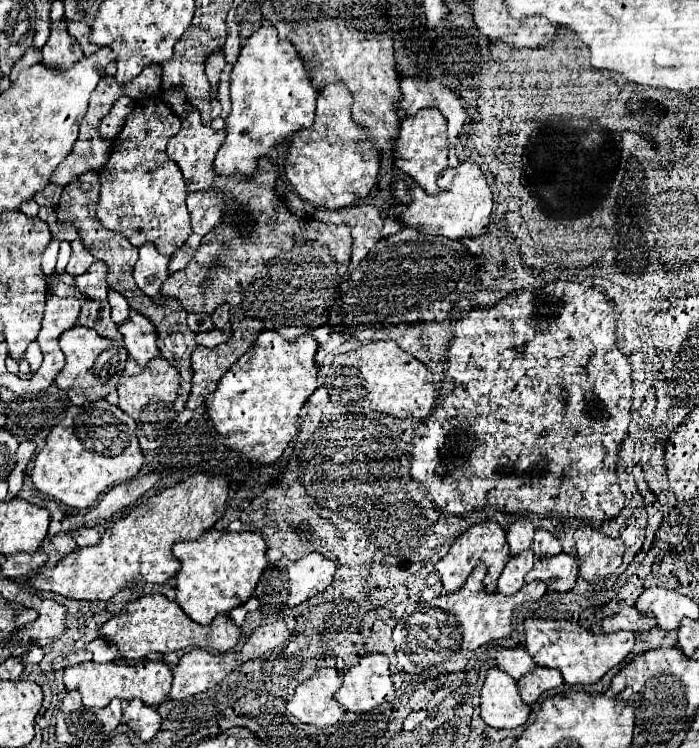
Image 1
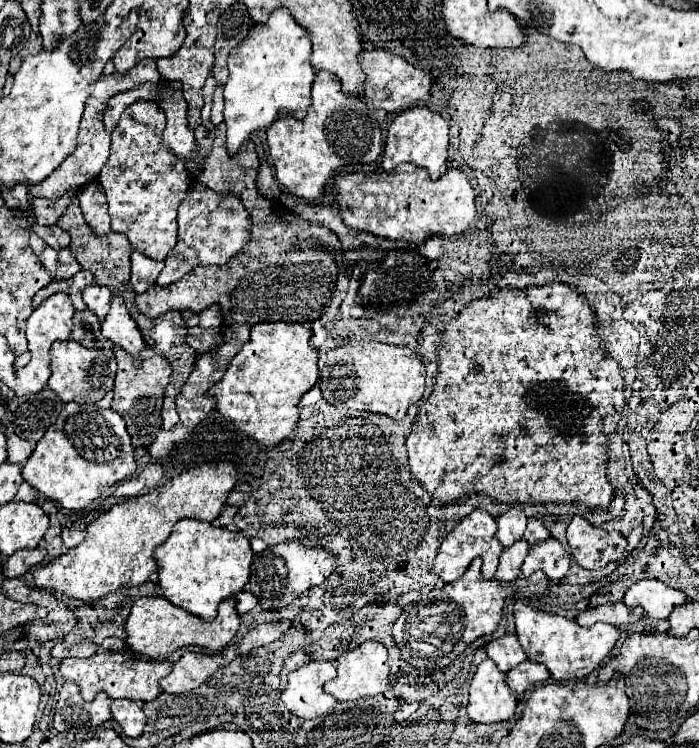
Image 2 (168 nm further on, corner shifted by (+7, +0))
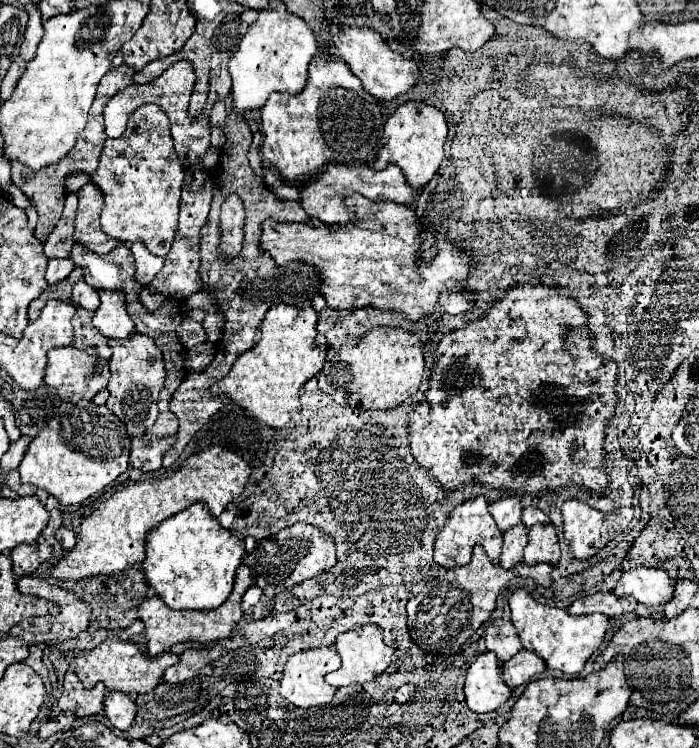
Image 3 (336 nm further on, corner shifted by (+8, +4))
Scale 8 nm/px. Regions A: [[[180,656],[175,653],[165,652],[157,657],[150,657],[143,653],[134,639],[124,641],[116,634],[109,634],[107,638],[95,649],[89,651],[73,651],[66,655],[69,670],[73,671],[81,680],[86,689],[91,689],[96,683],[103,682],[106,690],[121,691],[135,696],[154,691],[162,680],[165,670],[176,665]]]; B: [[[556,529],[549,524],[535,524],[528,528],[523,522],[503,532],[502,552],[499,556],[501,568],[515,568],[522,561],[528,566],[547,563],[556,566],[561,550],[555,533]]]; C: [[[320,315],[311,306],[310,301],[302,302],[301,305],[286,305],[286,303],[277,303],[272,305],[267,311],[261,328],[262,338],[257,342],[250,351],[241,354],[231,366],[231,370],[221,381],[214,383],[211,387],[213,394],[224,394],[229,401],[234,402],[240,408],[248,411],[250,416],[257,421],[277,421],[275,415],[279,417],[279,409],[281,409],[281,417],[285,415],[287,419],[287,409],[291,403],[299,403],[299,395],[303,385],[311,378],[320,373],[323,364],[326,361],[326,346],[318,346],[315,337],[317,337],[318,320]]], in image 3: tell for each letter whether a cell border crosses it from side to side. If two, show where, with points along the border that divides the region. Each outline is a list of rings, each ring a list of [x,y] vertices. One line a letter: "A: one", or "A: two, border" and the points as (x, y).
A: one
B: two, border (528, 528), (527, 541), (523, 549), (524, 561)
C: one

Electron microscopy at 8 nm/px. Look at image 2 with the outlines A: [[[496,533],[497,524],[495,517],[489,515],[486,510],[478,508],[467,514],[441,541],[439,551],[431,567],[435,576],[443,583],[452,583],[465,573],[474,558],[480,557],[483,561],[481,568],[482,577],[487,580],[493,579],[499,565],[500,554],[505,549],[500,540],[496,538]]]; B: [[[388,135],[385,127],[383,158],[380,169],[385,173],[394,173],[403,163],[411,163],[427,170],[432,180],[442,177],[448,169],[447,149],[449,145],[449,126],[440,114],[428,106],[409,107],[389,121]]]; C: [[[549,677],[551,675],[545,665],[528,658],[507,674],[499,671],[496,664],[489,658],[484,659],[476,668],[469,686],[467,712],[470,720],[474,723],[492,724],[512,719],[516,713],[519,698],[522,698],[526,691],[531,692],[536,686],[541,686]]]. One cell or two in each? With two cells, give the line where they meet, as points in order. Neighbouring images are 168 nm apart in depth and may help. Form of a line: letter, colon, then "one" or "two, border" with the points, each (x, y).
A: one
B: one
C: two, border (506, 674), (505, 681), (507, 686), (518, 698)

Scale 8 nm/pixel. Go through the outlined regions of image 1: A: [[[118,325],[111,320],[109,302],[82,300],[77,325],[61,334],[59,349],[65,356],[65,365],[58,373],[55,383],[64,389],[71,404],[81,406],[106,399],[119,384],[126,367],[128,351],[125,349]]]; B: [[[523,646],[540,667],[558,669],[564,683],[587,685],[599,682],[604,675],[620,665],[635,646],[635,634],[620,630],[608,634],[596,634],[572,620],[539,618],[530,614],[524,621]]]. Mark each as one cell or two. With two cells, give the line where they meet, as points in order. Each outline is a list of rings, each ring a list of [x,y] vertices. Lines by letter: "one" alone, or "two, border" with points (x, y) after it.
A: two, border (77, 325), (92, 328), (102, 336), (120, 341)
B: one

